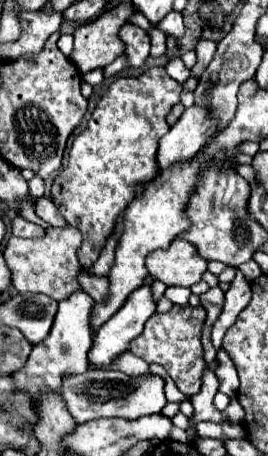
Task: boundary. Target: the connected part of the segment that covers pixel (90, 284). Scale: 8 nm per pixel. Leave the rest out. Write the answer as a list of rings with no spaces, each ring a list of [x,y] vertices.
[[[81,270],[79,274],[77,274],[77,280],[79,280],[79,284],[81,284],[81,288],[97,302],[101,302],[103,298],[105,298],[105,294],[107,294],[107,288],[109,288],[109,280],[105,278],[105,276],[95,276],[95,274],[89,274],[89,272],[85,272],[85,270]]]

